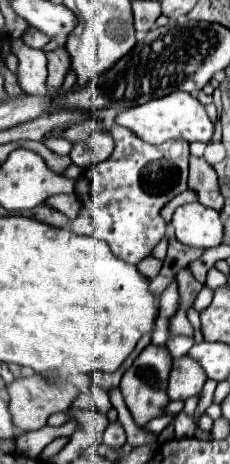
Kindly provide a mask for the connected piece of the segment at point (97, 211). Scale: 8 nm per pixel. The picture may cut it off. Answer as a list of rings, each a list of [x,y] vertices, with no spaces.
[[[116,123],[110,127],[110,135],[116,143],[114,153],[104,163],[84,169],[76,179],[80,205],[90,209],[80,209],[80,215],[72,219],[72,231],[106,241],[118,259],[138,265],[166,235],[168,223],[160,217],[160,209],[188,189],[190,143],[168,141],[150,145]]]

